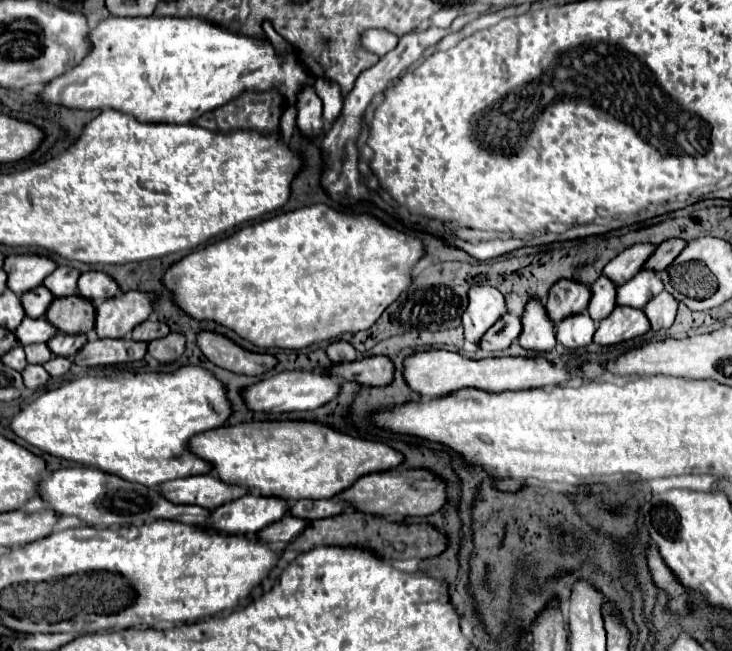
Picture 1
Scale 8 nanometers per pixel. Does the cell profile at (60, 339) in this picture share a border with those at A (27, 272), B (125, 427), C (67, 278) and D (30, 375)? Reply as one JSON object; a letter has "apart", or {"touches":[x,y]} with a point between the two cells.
{"A":"apart","B":"apart","C":"apart","D":"apart"}

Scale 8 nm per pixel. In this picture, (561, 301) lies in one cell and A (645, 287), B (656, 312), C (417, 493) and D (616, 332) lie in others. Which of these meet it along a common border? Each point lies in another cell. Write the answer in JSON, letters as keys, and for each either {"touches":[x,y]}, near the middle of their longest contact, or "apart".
{"A":"apart","B":"apart","C":"apart","D":"apart"}

